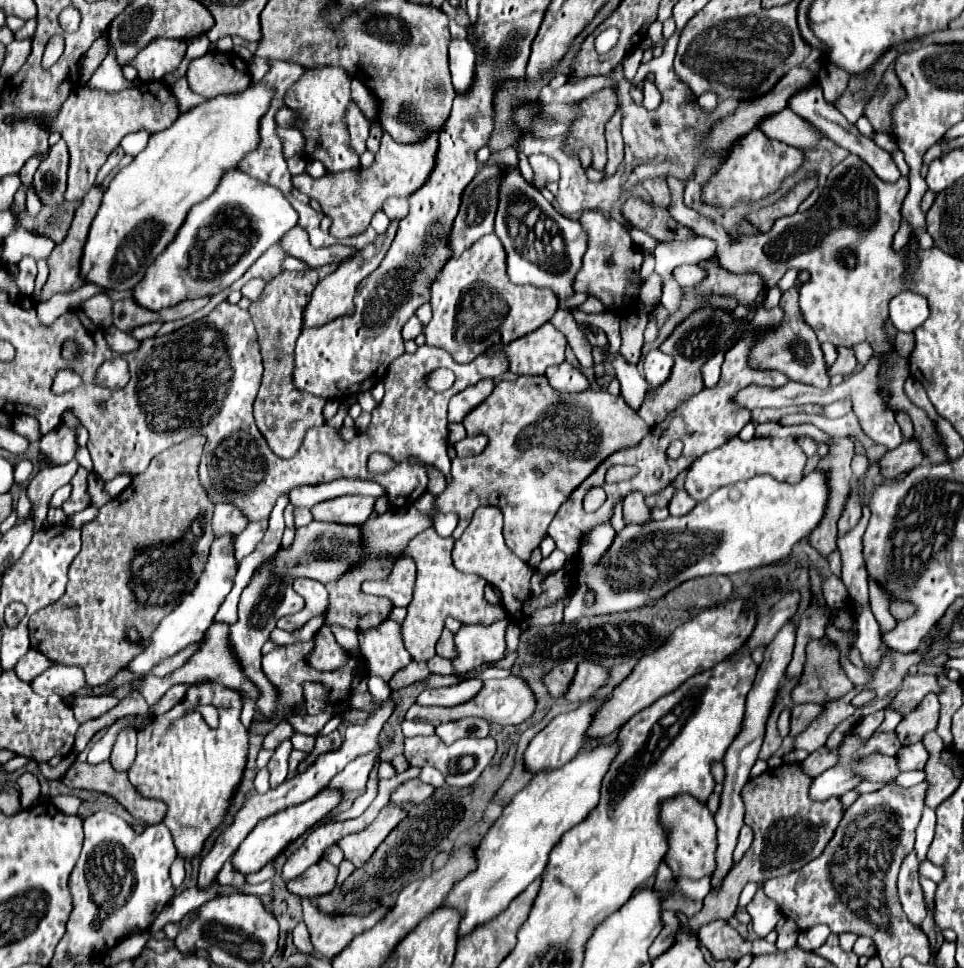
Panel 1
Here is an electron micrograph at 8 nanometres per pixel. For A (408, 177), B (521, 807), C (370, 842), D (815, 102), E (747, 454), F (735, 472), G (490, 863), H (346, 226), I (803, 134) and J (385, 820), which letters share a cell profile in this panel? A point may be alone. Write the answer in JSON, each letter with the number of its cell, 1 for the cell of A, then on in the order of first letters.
{"A":1,"B":2,"C":3,"D":4,"E":5,"F":5,"G":2,"H":1,"I":6,"J":3}

